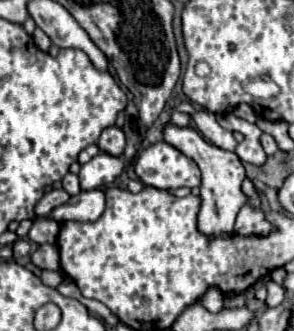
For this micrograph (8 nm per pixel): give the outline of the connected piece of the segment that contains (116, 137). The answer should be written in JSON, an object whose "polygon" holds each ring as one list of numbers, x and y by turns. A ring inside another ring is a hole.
{"polygon":[[106,127,106,131,102,131,100,139,98,139,98,147,104,151,104,153,110,153,110,155,116,155,120,157,122,151,124,151,124,133,120,127]]}

